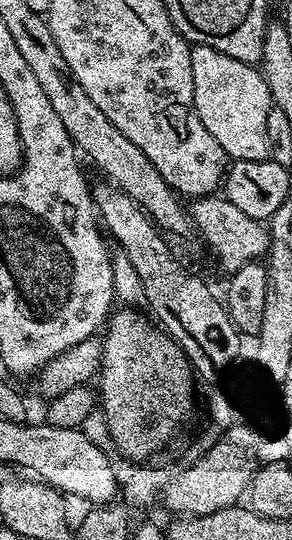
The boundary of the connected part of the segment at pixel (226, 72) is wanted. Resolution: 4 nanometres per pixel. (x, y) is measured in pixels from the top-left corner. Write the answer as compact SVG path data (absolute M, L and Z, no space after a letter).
M194 45L191 50L191 69L195 87L195 109L209 134L232 161L266 160L269 138L265 134L265 118L269 118L271 95L262 71L229 54L221 54L209 46Z

